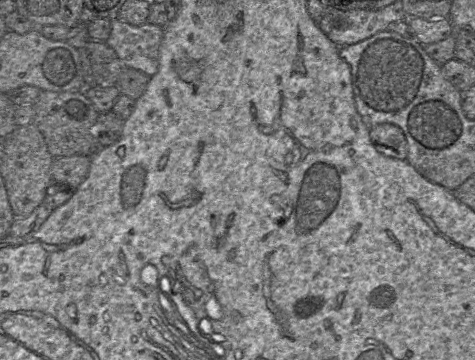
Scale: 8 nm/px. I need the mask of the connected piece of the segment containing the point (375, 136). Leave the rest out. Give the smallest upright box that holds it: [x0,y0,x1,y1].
[370,123,408,160]

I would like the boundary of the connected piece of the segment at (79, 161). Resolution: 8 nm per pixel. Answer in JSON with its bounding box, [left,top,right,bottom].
[53,155,91,189]

